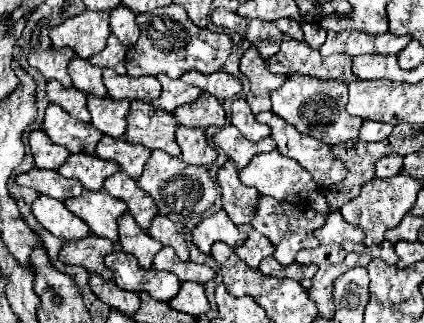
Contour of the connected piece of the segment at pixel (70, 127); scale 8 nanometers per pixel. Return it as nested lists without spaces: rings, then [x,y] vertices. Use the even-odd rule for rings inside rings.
[[[55,103],[47,107],[43,131],[51,137],[53,143],[67,147],[71,153],[95,153],[95,145],[103,137],[97,127],[77,121]]]

